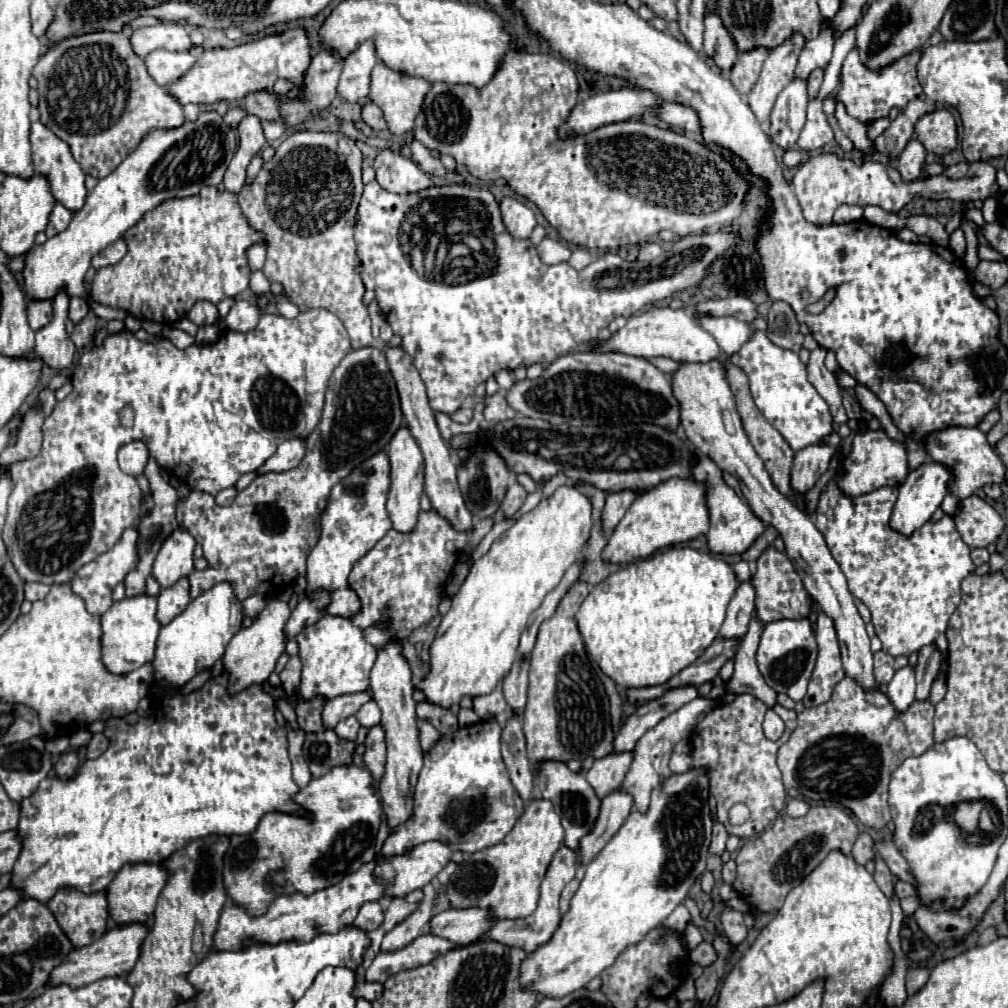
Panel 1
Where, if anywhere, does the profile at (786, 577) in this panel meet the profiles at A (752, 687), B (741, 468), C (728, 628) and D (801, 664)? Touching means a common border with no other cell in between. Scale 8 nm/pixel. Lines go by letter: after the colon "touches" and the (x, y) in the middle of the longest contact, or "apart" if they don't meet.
A: touches (758, 617)
B: touches (798, 574)
C: touches (755, 593)
D: touches (785, 618)

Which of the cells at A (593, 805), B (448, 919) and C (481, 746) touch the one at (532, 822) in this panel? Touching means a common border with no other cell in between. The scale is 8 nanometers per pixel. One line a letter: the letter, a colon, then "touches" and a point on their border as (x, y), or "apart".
A: touches (557, 815)
B: touches (475, 906)
C: touches (504, 835)

